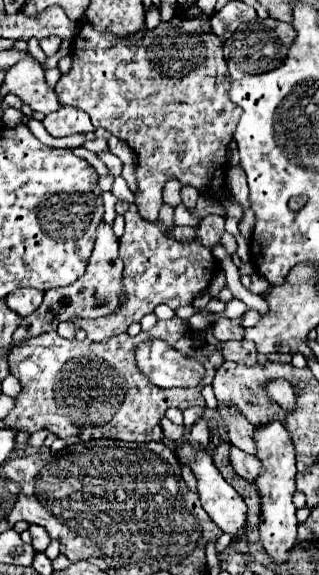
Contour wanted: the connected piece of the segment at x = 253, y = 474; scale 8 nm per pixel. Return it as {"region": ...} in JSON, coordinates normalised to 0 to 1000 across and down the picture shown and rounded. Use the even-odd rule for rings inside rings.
{"region":[[[727,776],[721,779],[721,800],[727,800],[727,810],[734,810],[746,828],[759,828],[759,831],[771,831],[784,838],[803,838],[803,831],[815,828],[815,817],[821,817],[809,793],[759,786],[752,779]]]}

